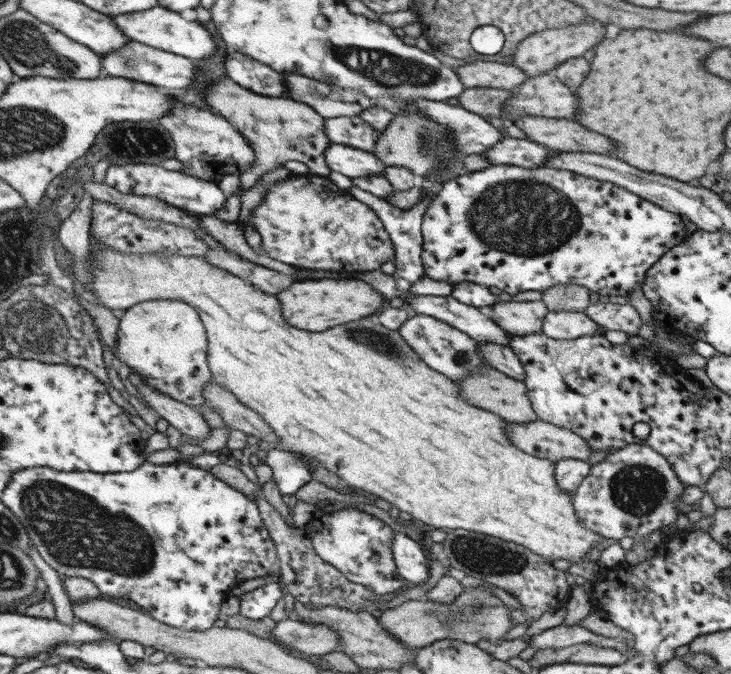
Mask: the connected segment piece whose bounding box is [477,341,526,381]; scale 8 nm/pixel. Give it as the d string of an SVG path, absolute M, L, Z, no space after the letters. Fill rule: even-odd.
M477 341L477 350L490 367L518 381L524 381L526 370L509 346Z

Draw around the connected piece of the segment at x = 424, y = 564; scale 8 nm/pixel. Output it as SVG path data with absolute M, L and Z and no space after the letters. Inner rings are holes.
M393 534L392 552L398 572L408 585L422 585L430 578L430 561L421 544L404 534Z

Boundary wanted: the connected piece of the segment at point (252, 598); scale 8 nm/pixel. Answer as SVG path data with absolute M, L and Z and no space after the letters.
M276 578L273 583L242 593L239 597L241 608L239 614L257 621L269 616L280 598L282 598L282 589Z

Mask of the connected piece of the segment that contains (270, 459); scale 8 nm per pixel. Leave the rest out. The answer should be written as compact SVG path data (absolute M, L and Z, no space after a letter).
M274 447L269 448L266 462L273 470L273 480L279 488L280 494L295 494L302 486L304 486L310 479L312 479L311 468L307 462L310 458L301 456L301 454L294 454L294 452L278 450Z

